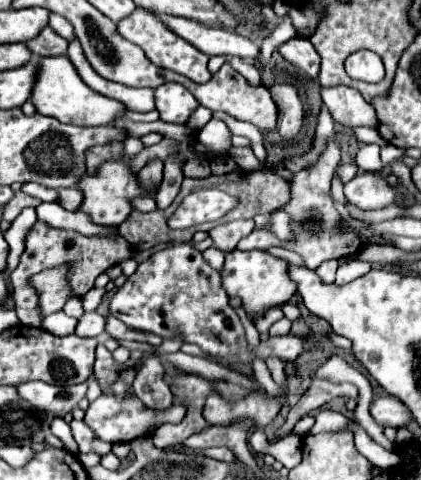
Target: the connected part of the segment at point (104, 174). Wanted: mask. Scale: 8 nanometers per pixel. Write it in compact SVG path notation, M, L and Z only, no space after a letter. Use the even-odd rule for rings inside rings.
M117 161L103 163L101 169L97 171L97 175L93 175L93 177L85 175L75 187L81 189L83 195L85 195L81 211L89 213L93 223L99 223L99 225L121 225L127 219L127 215L131 213L129 199L137 197L137 195L145 195L139 189L137 177L135 177L135 173L131 173L129 165L127 163L117 163Z

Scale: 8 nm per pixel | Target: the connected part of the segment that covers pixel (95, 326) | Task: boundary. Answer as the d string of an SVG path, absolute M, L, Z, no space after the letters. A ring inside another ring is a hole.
M97 311L85 313L79 319L75 335L79 335L79 337L99 337L101 333L105 333L105 317L99 315Z

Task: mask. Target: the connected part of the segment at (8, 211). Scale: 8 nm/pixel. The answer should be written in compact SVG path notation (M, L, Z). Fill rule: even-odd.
M17 191L15 197L3 207L3 221L13 221L25 207L37 207L41 201L31 197L31 195L25 195L23 191Z

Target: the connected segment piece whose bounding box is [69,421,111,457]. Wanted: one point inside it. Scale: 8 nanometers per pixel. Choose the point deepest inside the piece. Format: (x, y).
(88, 443)

